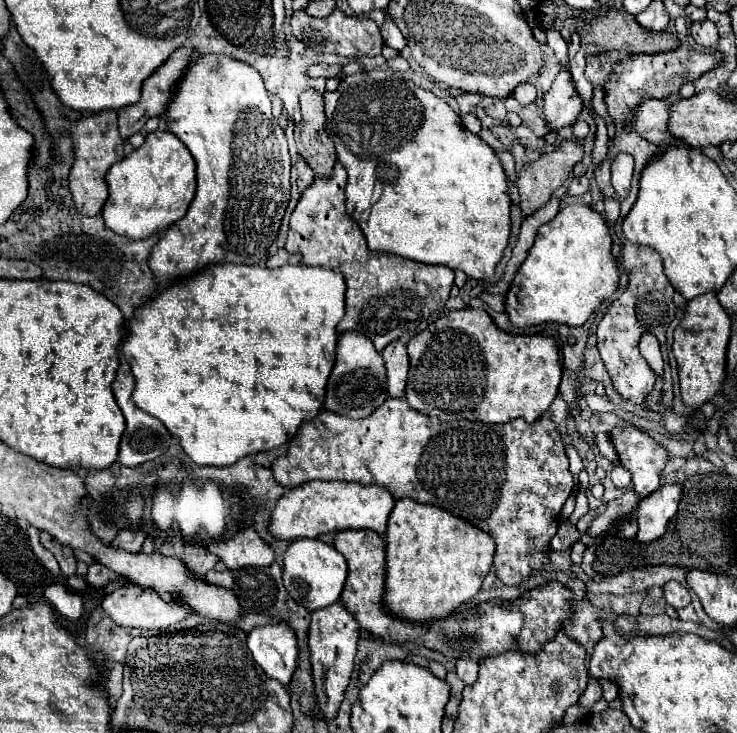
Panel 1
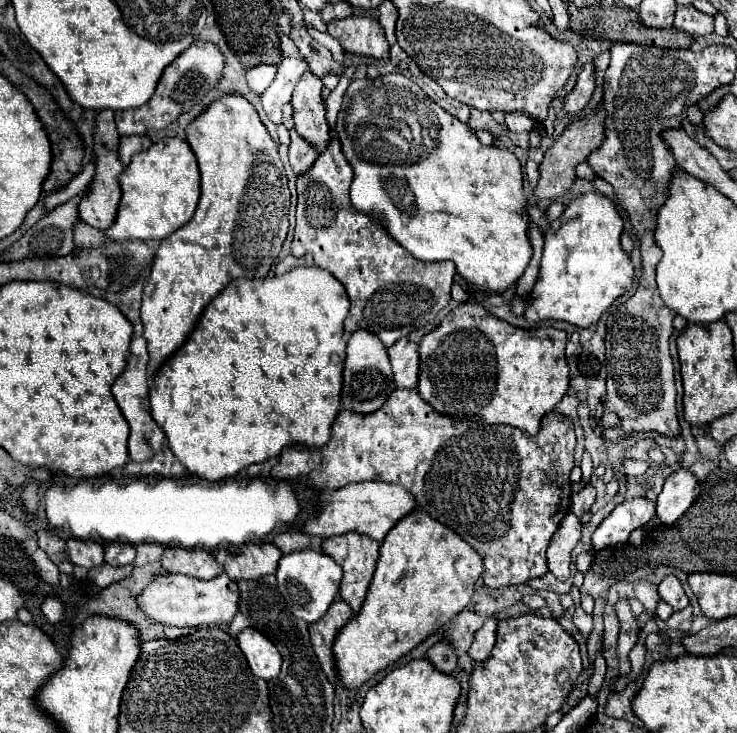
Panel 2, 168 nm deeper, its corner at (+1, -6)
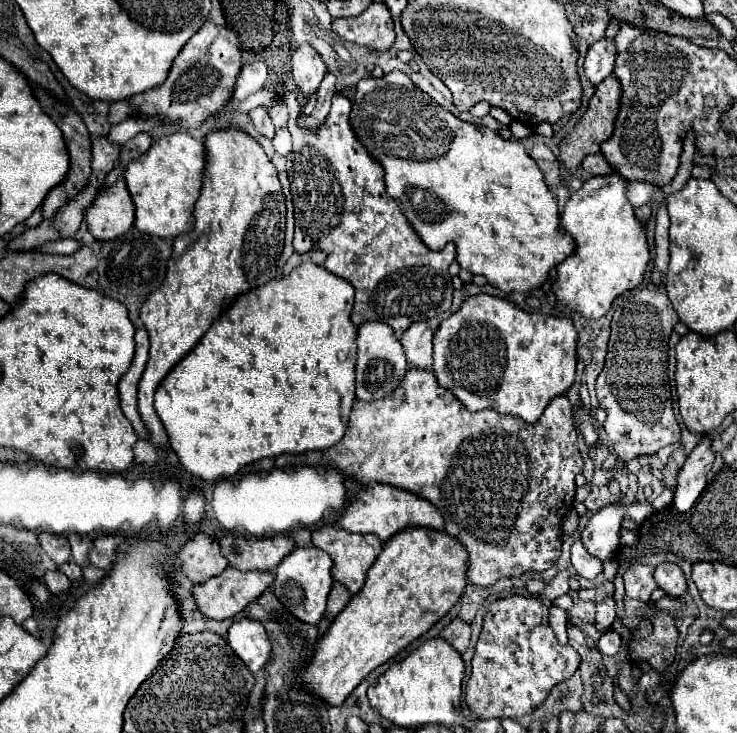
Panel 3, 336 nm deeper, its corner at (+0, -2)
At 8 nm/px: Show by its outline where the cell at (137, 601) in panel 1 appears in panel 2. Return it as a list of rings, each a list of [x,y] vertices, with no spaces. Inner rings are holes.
[[[227,573],[211,581],[199,581],[187,575],[161,575],[149,583],[139,595],[141,609],[155,621],[171,627],[197,627],[197,625],[223,625],[231,623],[239,609],[239,587]]]

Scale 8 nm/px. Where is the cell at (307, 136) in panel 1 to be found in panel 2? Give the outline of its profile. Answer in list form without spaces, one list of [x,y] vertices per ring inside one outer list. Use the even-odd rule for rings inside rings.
[[[307,71],[295,85],[291,99],[297,133],[307,141],[311,141],[319,151],[327,149],[331,139],[329,137],[331,129],[325,121],[325,105],[321,99],[321,89],[323,89],[321,79],[313,71]]]

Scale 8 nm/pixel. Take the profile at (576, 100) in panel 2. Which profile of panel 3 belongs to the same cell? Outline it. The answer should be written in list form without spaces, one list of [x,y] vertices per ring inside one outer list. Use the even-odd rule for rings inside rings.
[[[600,39],[596,41],[586,55],[584,61],[584,75],[586,79],[596,87],[602,83],[614,69],[614,59],[616,59],[616,47],[614,41],[610,39]]]

